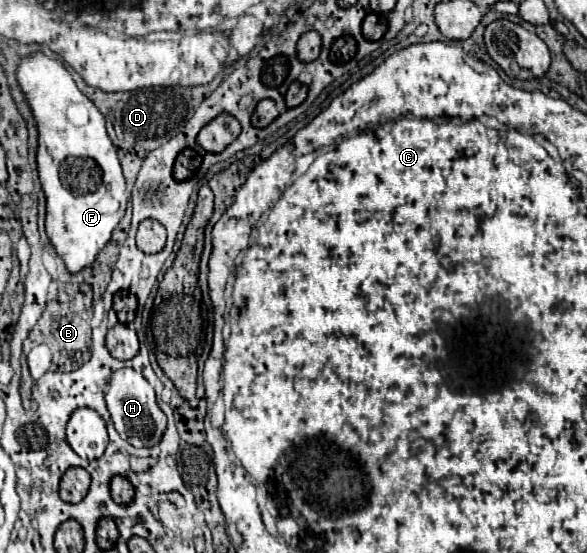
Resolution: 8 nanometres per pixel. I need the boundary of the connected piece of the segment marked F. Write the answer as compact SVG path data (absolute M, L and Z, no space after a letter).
M35 53L21 59L17 67L17 79L27 95L29 107L35 115L39 129L39 149L37 149L37 165L43 193L47 197L47 237L53 243L57 255L63 259L69 273L79 273L81 269L93 265L97 253L111 239L113 229L125 215L127 193L125 193L125 177L119 165L117 149L107 135L103 113L79 91L71 73L57 59L47 57L45 53Z

